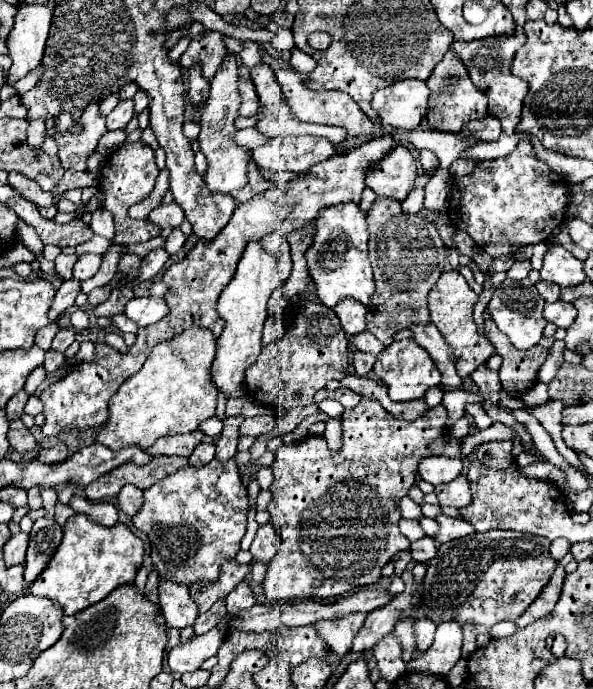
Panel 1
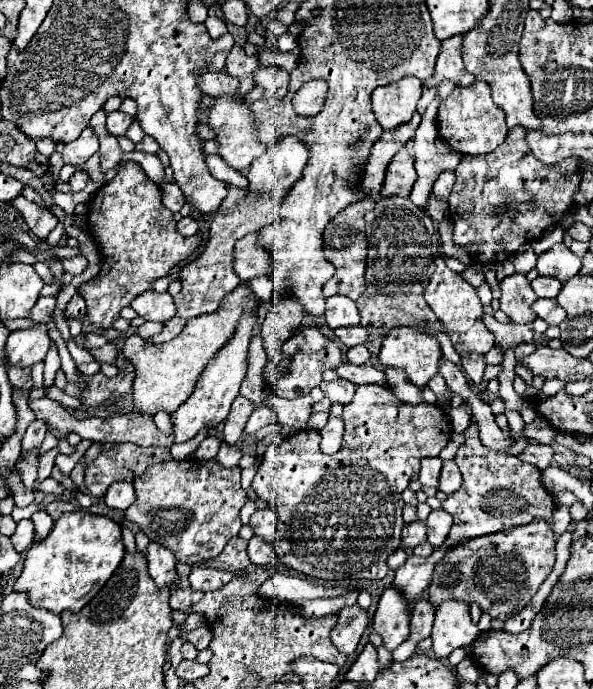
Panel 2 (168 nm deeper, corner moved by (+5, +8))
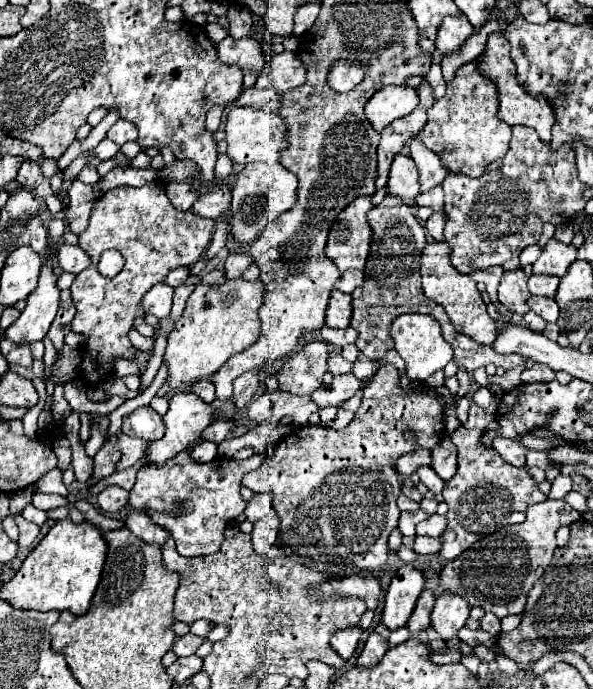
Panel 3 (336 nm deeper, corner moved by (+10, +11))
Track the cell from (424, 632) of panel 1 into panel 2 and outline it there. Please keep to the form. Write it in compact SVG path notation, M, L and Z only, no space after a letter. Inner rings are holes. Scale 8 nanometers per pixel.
M415 601L413 611L411 611L411 643L419 643L421 639L431 635L431 627L433 627L433 615L435 615L435 607L427 601Z

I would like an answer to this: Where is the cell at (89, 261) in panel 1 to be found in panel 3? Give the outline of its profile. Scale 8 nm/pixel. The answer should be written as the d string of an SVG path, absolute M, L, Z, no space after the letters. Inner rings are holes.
M64 244L60 250L58 250L58 266L64 270L64 272L82 272L86 266L90 264L90 256L80 248L80 246L68 246Z

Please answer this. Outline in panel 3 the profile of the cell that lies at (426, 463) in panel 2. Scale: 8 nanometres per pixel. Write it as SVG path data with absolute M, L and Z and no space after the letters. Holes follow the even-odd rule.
M420 466L420 468L416 470L416 474L420 476L420 482L424 482L424 484L428 486L428 490L432 490L432 492L436 492L436 494L442 492L444 482L440 480L440 476L438 476L430 466Z

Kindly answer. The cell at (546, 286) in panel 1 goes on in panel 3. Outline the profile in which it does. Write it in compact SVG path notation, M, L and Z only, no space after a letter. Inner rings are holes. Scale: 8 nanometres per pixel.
M530 276L528 278L528 288L534 296L554 296L558 288L560 278L558 276Z

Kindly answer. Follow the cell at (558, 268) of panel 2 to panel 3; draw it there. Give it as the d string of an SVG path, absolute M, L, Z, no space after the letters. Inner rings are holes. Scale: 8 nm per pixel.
M552 238L544 248L540 258L532 264L534 274L552 274L552 276L566 276L570 264L576 260L576 248L572 244L562 244Z

